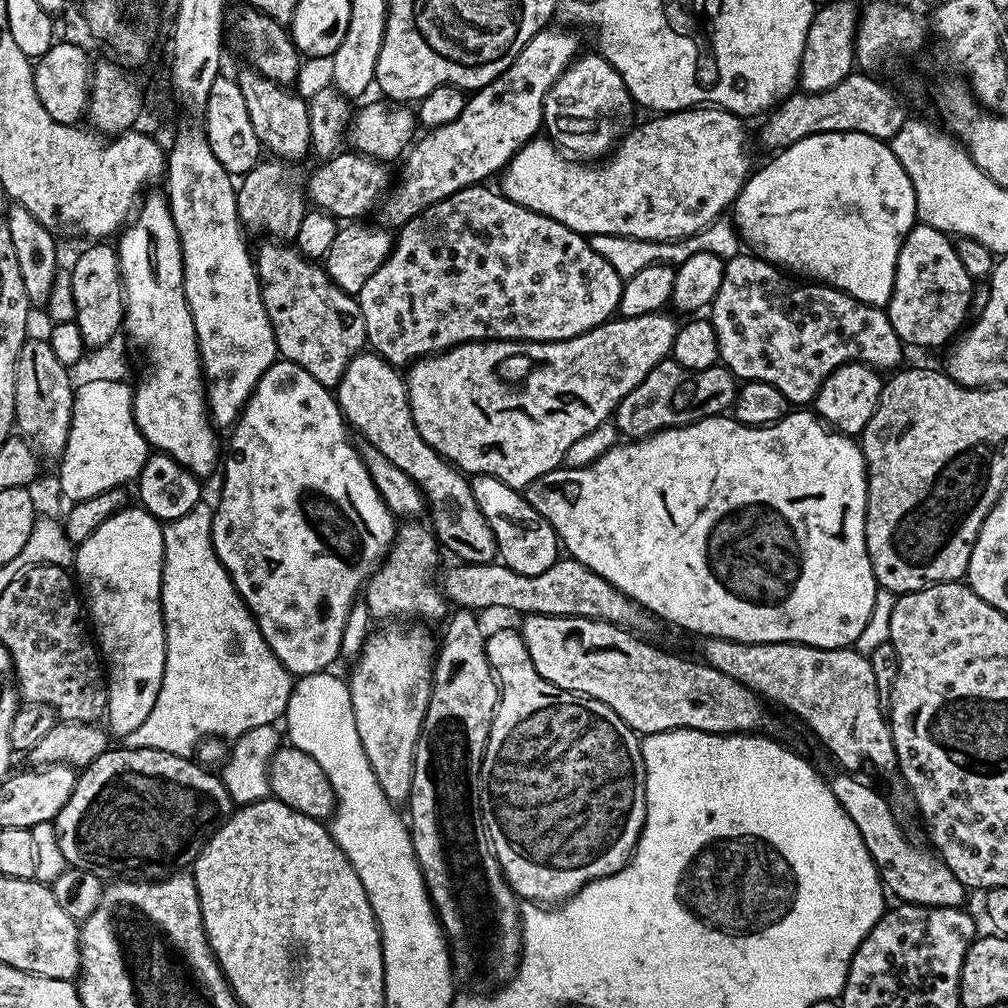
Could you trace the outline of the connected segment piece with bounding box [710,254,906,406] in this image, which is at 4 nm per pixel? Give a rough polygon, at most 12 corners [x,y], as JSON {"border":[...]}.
{"border":[[755,254],[710,305],[737,381],[811,405],[844,364],[896,370],[887,311]]}

